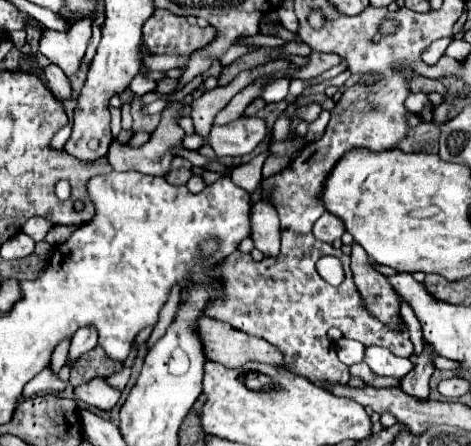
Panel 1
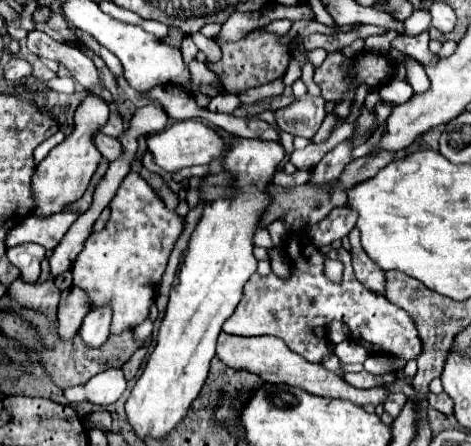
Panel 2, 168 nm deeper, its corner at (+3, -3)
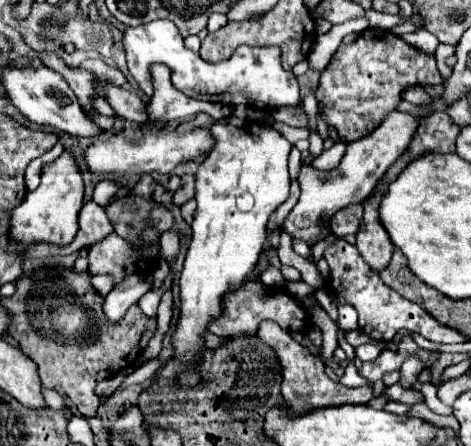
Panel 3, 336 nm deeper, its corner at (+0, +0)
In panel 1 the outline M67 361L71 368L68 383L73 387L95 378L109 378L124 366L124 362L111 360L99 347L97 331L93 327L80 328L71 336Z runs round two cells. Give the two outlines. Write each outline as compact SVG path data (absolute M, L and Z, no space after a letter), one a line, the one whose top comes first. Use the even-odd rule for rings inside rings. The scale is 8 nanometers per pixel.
M93 327L78 329L70 339L67 353L68 363L71 364L74 361L81 359L86 352L90 352L96 345L98 345L98 335Z
M96 345L90 352L69 364L71 368L69 382L73 387L87 384L95 378L109 378L123 368L124 362L111 360L103 348Z

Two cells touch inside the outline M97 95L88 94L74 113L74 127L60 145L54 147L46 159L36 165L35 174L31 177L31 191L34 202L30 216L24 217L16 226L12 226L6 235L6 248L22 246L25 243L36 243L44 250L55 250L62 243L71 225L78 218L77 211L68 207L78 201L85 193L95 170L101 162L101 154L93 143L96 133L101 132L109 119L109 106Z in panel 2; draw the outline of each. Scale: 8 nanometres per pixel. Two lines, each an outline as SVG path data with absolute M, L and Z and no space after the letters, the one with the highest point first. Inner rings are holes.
M88 94L88 97L75 110L72 132L60 145L49 152L46 159L36 165L35 174L31 177L34 205L30 216L50 218L51 215L62 214L85 193L102 158L93 139L96 133L101 132L109 119L110 110L107 104L97 95Z
M71 210L51 215L50 218L26 216L8 230L6 248L36 243L38 246L43 246L44 250L55 250L77 218L78 212Z

